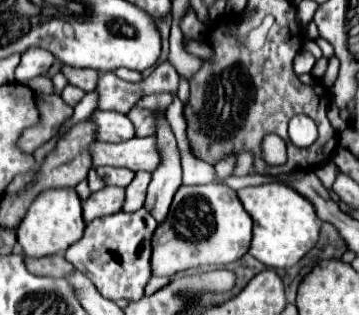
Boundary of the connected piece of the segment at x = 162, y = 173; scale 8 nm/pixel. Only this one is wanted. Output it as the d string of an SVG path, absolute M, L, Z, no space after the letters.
M163 107L153 109L153 117L155 117L155 135L153 137L155 137L157 151L161 155L161 163L153 171L153 179L147 189L145 207L161 223L169 211L175 191L181 187L181 155L177 149L173 129L167 121L165 109Z

